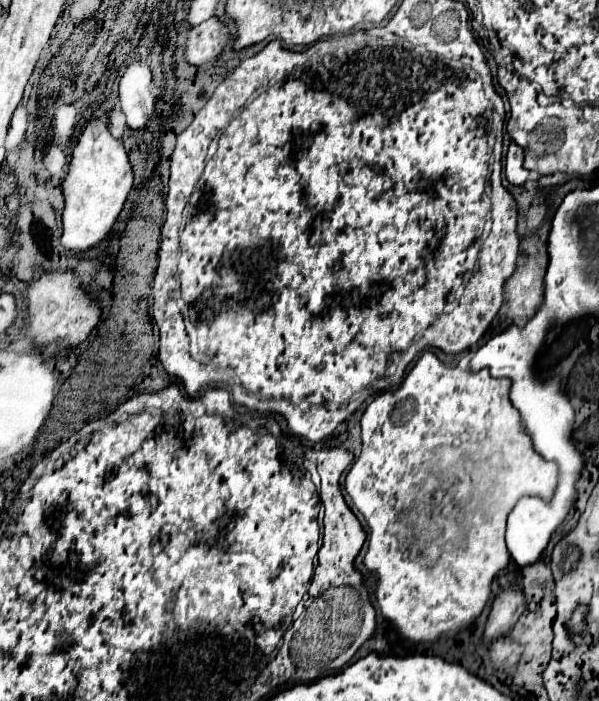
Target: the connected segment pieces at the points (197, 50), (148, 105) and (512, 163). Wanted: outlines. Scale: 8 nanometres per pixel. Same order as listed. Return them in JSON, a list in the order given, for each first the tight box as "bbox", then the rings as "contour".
[{"bbox":[185,18,231,64],"contour":[[[209,18],[207,22],[193,26],[185,44],[185,60],[189,64],[205,64],[215,60],[225,48],[229,48],[231,36],[223,22]]]},{"bbox":[119,60,155,128],"contour":[[[131,60],[119,78],[119,102],[129,128],[143,128],[153,114],[155,96],[149,90],[151,70],[139,60]]]},{"bbox":[505,142,529,186],"contour":[[[511,142],[509,148],[507,148],[507,156],[505,156],[505,178],[513,186],[521,186],[529,178],[529,172],[523,170],[523,148],[517,146],[515,142]]]}]

